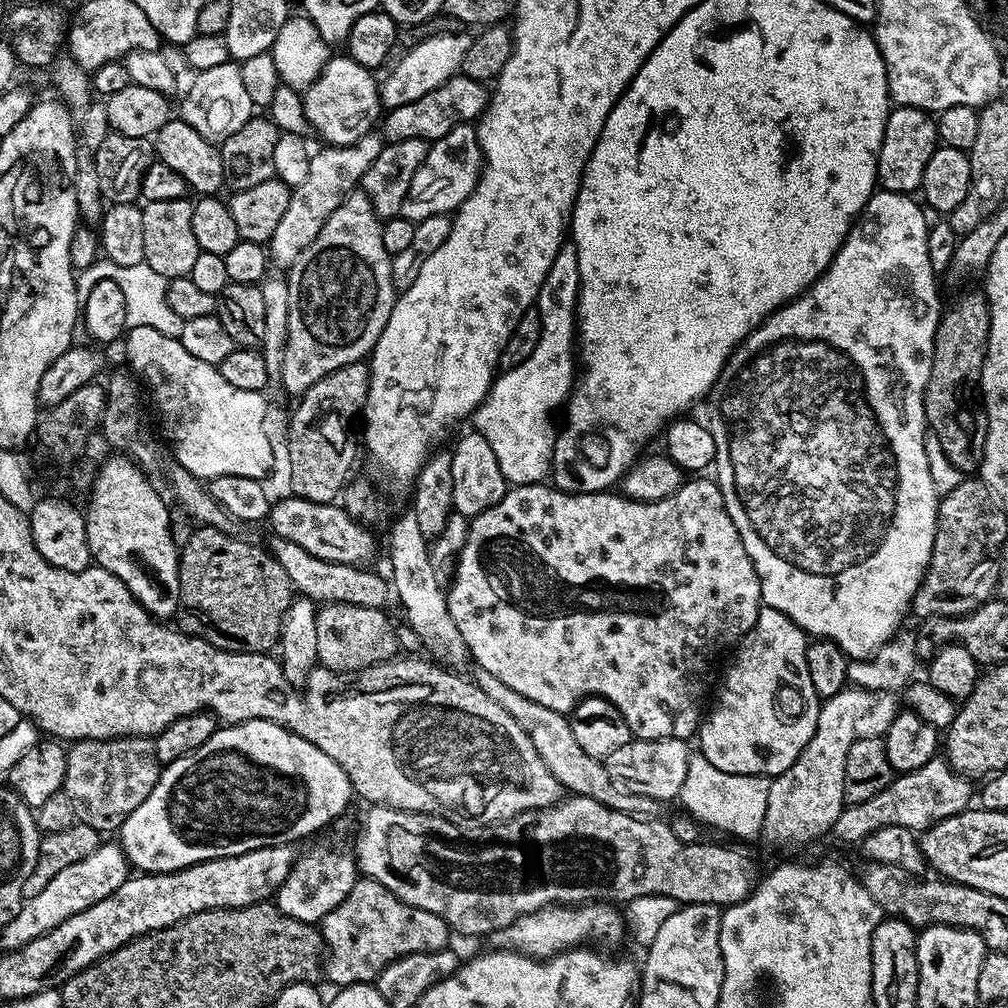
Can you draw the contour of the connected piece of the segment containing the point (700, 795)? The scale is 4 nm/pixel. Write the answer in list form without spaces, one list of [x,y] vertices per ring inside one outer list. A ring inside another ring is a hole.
[[[699,754],[689,755],[688,769],[686,770],[686,782],[682,782],[682,790],[680,791],[678,800],[679,803],[684,803],[684,808],[692,816],[697,816],[700,820],[708,820],[709,824],[717,828],[720,832],[725,832],[728,836],[737,836],[740,840],[757,839],[762,830],[762,822],[766,818],[766,800],[770,798],[770,786],[772,785],[771,779],[767,776],[743,776],[742,774],[726,774],[726,770],[718,770],[718,766],[710,766],[710,762],[706,762],[706,758]]]

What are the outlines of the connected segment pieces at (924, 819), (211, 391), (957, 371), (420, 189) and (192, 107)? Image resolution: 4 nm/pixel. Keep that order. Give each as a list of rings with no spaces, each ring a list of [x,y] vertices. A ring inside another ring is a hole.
[[[934,758],[918,770],[897,775],[890,782],[890,786],[882,790],[882,794],[874,794],[874,798],[861,804],[848,804],[838,818],[834,836],[840,840],[860,842],[882,826],[906,826],[912,832],[923,834],[938,822],[969,807],[971,800],[968,799],[971,796],[973,799],[974,788],[972,792],[968,784],[971,784],[969,777],[953,772],[947,759]]]
[[[131,325],[123,344],[128,355],[127,367],[143,381],[147,391],[148,388],[152,391],[152,400],[164,419],[164,432],[172,443],[179,467],[205,482],[234,475],[265,479],[276,456],[264,425],[268,408],[261,393],[230,386],[217,365],[194,358],[179,338],[167,337],[154,326]]]
[[[983,291],[964,292],[952,305],[947,305],[936,328],[930,378],[924,391],[924,409],[931,432],[938,434],[942,450],[962,474],[979,473],[986,450],[988,416],[980,394],[980,375],[988,349],[990,310]]]
[[[459,124],[442,138],[431,141],[422,166],[414,174],[410,186],[404,191],[404,201],[400,204],[399,215],[413,222],[431,216],[452,214],[474,190],[480,178],[482,153],[476,140],[476,130],[472,124]]]
[[[227,62],[197,71],[184,101],[180,104],[179,119],[189,123],[210,144],[223,144],[226,138],[230,138],[230,134],[238,134],[238,130],[242,130],[242,126],[253,119],[254,105],[245,83],[242,82],[240,67],[239,63]]]

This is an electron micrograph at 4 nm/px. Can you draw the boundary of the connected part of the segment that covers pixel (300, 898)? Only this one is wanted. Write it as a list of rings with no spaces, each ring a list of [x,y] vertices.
[[[316,848],[297,859],[286,882],[276,891],[274,903],[279,912],[290,918],[315,925],[324,919],[334,906],[338,906],[350,894],[358,879],[358,869],[353,853],[339,852],[336,848]]]

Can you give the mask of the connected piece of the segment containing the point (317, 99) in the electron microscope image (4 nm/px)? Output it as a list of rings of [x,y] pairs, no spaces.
[[[347,55],[329,57],[319,76],[302,94],[303,112],[309,127],[324,140],[327,145],[352,145],[358,138],[373,131],[374,122],[382,114],[379,81],[373,77],[373,71],[354,62]]]

